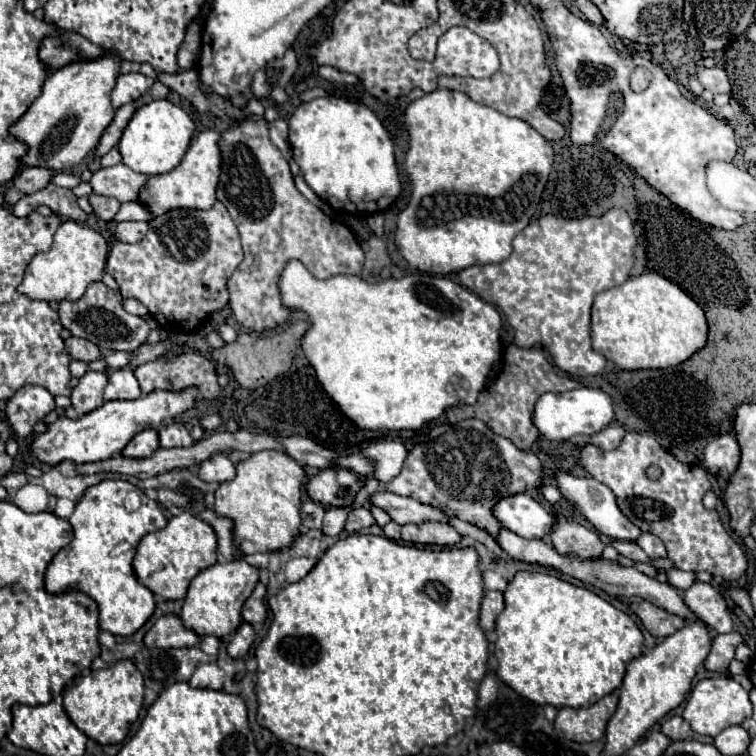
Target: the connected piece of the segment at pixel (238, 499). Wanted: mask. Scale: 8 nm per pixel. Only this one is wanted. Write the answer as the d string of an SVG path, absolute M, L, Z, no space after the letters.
M259 451L247 461L237 463L237 475L233 481L221 483L215 491L215 511L235 521L235 545L243 555L265 551L289 551L299 537L301 527L301 493L305 485L305 469L283 451Z

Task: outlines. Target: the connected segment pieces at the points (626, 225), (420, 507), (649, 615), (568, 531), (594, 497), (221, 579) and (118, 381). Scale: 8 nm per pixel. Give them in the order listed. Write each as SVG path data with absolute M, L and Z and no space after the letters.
M613 207L601 217L573 217L567 219L563 215L543 215L533 219L513 241L513 253L503 263L493 265L471 265L457 273L459 283L465 285L469 291L485 299L487 303L495 305L503 311L505 321L515 329L515 345L529 347L529 345L543 345L551 355L555 365L575 377L585 375L599 375L607 359L593 349L591 345L591 307L597 293L621 285L629 279L633 269L633 249L637 245L633 233L633 221L629 219L625 209Z
M377 493L371 497L371 503L381 507L391 515L391 519L399 525L407 523L427 523L427 521L439 521L439 523L449 523L451 517L445 515L437 507L429 507L423 503L417 503L415 499L401 497L395 493Z
M627 601L627 605L641 619L645 629L653 637L669 637L669 635L673 635L673 631L679 631L681 627L685 627L685 621L681 617L675 617L675 629L673 629L673 615L655 607L649 601L641 601L641 603Z
M557 517L551 543L557 551L561 551L561 555L581 555L581 559L599 559L605 549L605 543L597 533L585 529L583 525L569 523L563 517Z
M555 471L555 481L557 487L561 491L561 495L575 507L577 513L581 513L599 533L611 537L611 539L621 539L621 541L637 541L641 531L619 511L617 503L615 503L615 495L611 493L609 487L605 487L603 483L595 481L593 477L575 477L571 473L565 471Z
M229 561L215 563L201 571L189 585L187 597L181 609L181 621L187 629L197 633L199 637L229 637L241 625L241 607L245 599L251 595L255 583L259 581L259 569L249 565L247 561Z
M131 367L107 371L109 383L105 387L105 401L111 399L137 399L141 395L137 377Z

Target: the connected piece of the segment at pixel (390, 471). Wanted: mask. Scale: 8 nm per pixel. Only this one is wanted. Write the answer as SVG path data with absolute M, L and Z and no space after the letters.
M381 441L373 443L361 451L365 457L371 457L375 463L375 477L381 483L389 483L401 473L403 461L407 457L407 449L397 441Z

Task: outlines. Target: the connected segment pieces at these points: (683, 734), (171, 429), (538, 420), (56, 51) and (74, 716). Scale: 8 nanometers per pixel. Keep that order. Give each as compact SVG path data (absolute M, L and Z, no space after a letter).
M669 717L667 721L663 721L661 731L671 739L671 741L683 741L683 739L697 739L701 743L713 743L711 737L701 737L697 733L693 733L691 725L683 719L683 717Z
M173 423L159 431L159 443L161 447L191 447L195 441L185 425Z
M581 387L565 393L545 393L535 405L535 425L543 437L551 441L569 441L575 435L595 435L603 431L615 417L613 399L595 387Z
M61 31L57 37L47 37L39 49L39 57L49 65L51 71L73 61L97 59L103 53L105 53L103 47L93 45L75 31Z
M117 661L109 669L101 669L87 677L81 677L77 685L69 687L63 695L63 707L69 719L87 737L101 745L121 743L129 727L137 721L143 707L144 679L131 661Z

